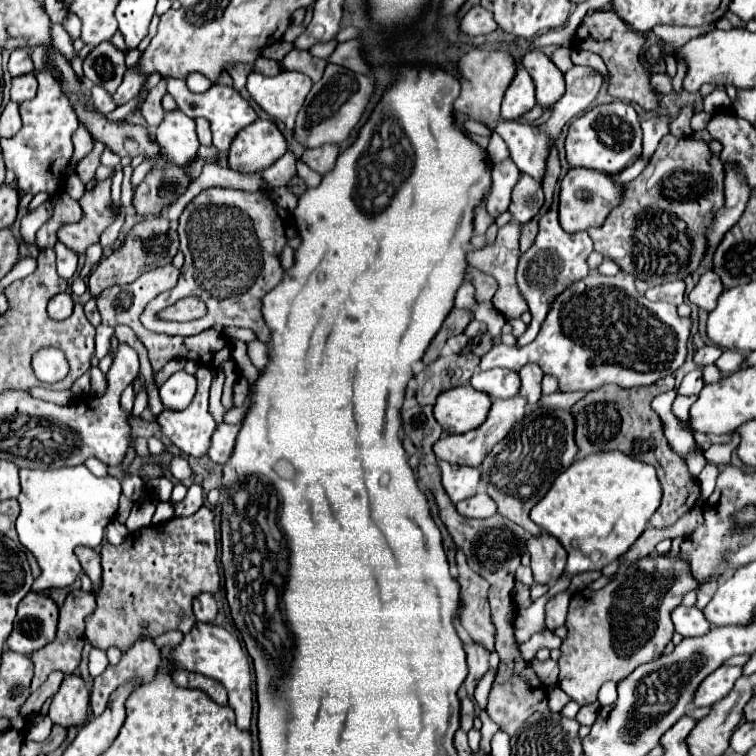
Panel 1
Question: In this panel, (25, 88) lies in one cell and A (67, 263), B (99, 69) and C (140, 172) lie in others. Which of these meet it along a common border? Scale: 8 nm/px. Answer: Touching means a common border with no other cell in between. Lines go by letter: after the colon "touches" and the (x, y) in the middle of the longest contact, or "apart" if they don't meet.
A: apart
B: apart
C: apart

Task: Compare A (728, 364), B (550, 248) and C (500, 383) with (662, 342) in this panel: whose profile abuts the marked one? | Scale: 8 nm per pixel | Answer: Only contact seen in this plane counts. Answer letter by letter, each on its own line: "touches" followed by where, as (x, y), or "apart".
A: apart
B: touches (549, 309)
C: touches (499, 367)

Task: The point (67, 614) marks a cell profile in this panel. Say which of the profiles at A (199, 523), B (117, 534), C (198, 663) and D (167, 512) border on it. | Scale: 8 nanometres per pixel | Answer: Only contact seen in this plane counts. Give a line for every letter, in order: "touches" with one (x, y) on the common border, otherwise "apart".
A: touches (89, 614)
B: apart
C: apart
D: apart

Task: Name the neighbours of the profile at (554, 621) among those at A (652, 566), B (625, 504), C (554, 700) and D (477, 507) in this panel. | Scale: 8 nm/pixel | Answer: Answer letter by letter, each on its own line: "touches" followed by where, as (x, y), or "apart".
A: touches (568, 609)
B: touches (546, 602)
C: apart
D: apart

